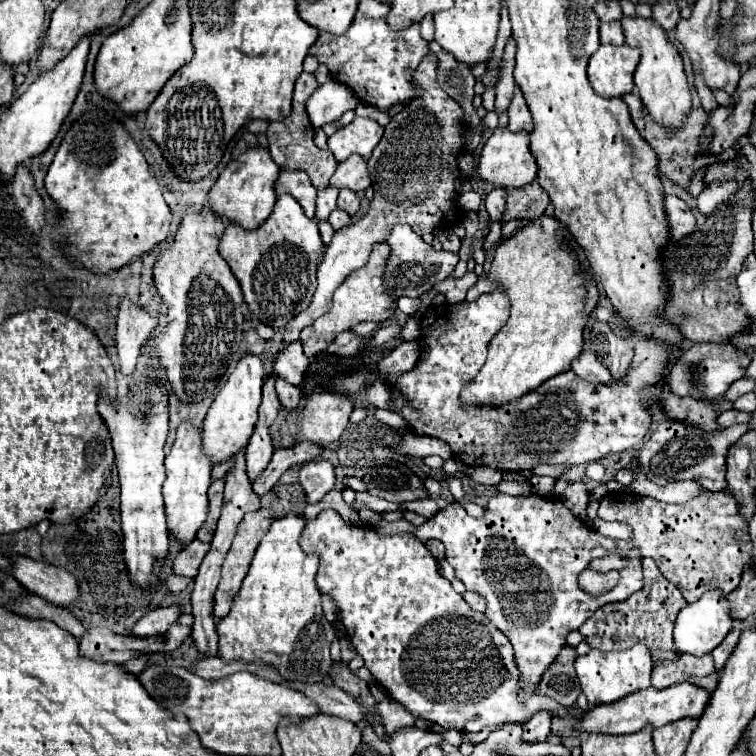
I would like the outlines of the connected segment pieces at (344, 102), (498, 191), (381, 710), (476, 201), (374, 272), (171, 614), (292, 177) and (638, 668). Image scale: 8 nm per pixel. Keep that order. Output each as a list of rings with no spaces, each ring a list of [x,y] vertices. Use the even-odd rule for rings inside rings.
[[[327,81],[319,85],[307,99],[307,113],[313,127],[321,127],[339,119],[345,111],[355,109],[359,103],[357,95],[339,81]]]
[[[495,187],[487,199],[485,199],[485,207],[487,207],[487,213],[493,221],[499,221],[501,215],[503,215],[503,207],[505,207],[505,197],[507,197],[507,191],[503,187]]]
[[[387,697],[383,699],[381,703],[375,705],[373,709],[373,717],[377,717],[381,723],[383,723],[383,731],[385,731],[385,737],[389,739],[393,733],[401,731],[401,729],[411,729],[415,727],[413,723],[413,717],[409,715],[409,711],[405,711],[395,699]]]
[[[470,191],[459,196],[458,205],[463,211],[478,211],[482,201],[478,193]]]
[[[375,243],[367,265],[351,271],[347,275],[347,279],[337,287],[331,309],[325,315],[321,315],[313,325],[309,325],[301,331],[301,343],[303,343],[303,351],[307,357],[315,357],[317,353],[325,351],[341,331],[347,331],[361,321],[379,321],[381,323],[381,321],[387,321],[393,317],[397,305],[395,305],[395,301],[391,301],[391,297],[387,297],[387,289],[383,283],[383,267],[385,267],[387,255],[389,255],[389,247],[385,243]]]
[[[165,607],[165,609],[155,609],[149,611],[147,615],[143,615],[135,625],[131,635],[145,639],[145,637],[155,637],[155,635],[163,635],[163,631],[167,631],[167,627],[171,623],[177,621],[179,617],[179,609],[177,607]]]
[[[301,169],[281,171],[277,181],[275,181],[275,191],[277,191],[277,195],[281,195],[281,193],[293,195],[299,201],[299,205],[303,207],[307,217],[315,215],[317,189],[313,187],[313,183],[311,183],[311,179],[309,179],[309,175],[305,171],[301,171]]]
[[[637,643],[631,649],[623,649],[623,651],[591,649],[587,655],[575,659],[575,671],[583,693],[587,695],[589,705],[613,703],[629,693],[651,687],[651,669],[653,669],[653,661],[643,643]]]

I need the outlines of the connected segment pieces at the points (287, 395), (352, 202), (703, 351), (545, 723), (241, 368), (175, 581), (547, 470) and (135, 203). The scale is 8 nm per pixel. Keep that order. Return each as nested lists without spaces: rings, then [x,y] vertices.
[[[277,377],[275,389],[277,389],[277,395],[279,395],[279,399],[281,399],[283,409],[295,409],[295,407],[299,405],[299,401],[301,401],[301,391],[299,391],[299,387],[295,387],[295,385],[291,385],[289,381]]]
[[[341,189],[339,199],[337,199],[337,207],[341,207],[343,211],[347,211],[349,215],[359,211],[359,195],[351,189]]]
[[[695,343],[691,349],[683,351],[679,359],[673,361],[665,375],[665,383],[669,391],[679,397],[717,399],[731,387],[733,381],[743,377],[749,361],[751,359],[745,351],[739,351],[729,343]]]
[[[541,711],[539,715],[533,715],[525,725],[523,725],[523,739],[527,743],[539,743],[539,741],[547,741],[551,735],[551,715],[547,715],[547,711]]]
[[[247,353],[229,375],[223,389],[217,393],[205,421],[203,421],[203,451],[211,455],[213,463],[221,463],[233,457],[243,445],[247,445],[253,427],[257,423],[257,409],[261,403],[261,387],[265,383],[265,367],[259,355]]]
[[[169,575],[165,581],[165,587],[169,589],[169,591],[183,591],[185,587],[187,587],[187,583],[189,583],[189,579],[187,577],[177,577],[177,575]]]
[[[541,464],[532,469],[534,475],[549,476],[554,479],[558,479],[570,465],[547,465]]]
[[[97,107],[75,119],[63,135],[55,159],[45,175],[45,189],[65,213],[61,227],[67,231],[71,243],[71,249],[67,249],[69,255],[95,273],[107,273],[127,265],[133,257],[145,255],[169,235],[171,209],[165,203],[161,181],[149,171],[149,163],[129,129]]]

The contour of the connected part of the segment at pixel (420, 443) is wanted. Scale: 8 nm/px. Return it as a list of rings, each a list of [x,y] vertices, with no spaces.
[[[407,433],[401,441],[401,445],[393,446],[393,449],[397,453],[403,453],[403,455],[413,455],[413,457],[427,457],[427,455],[439,455],[443,457],[445,461],[447,459],[453,459],[453,453],[451,453],[451,447],[447,443],[443,443],[441,439],[437,437],[419,437],[419,435],[413,435],[413,433]]]

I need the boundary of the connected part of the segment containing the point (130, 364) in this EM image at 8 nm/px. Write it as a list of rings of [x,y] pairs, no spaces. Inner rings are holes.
[[[121,299],[121,307],[117,313],[117,335],[115,347],[119,353],[119,371],[123,375],[131,375],[137,367],[139,349],[155,329],[157,319],[143,307],[131,303],[129,299]]]

